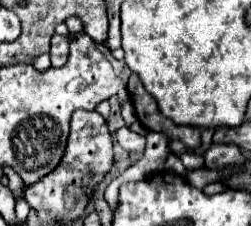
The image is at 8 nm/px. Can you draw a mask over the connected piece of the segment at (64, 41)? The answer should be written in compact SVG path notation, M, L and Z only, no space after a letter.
M52 36L52 48L50 48L50 58L52 58L52 66L60 68L66 64L68 60L68 38L66 36Z

